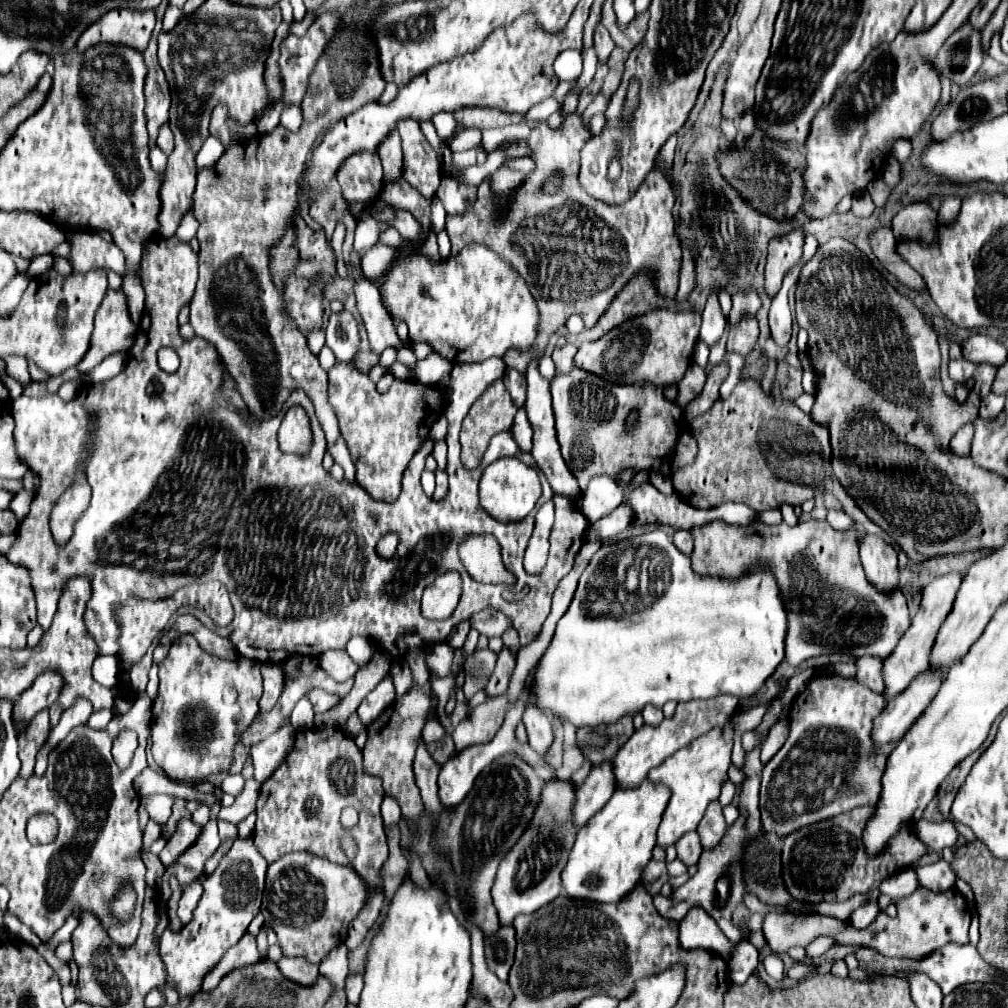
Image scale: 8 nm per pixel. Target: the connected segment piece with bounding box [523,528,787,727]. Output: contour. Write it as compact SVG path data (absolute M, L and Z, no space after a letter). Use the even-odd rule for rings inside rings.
M656 528L648 533L645 533L644 540L648 542L649 551L664 550L671 561L671 583L669 583L669 561L663 553L661 559L649 559L649 569L647 569L647 575L651 577L651 583L649 583L649 597L659 597L657 603L647 603L651 607L643 609L643 611L637 611L637 613L631 613L631 615L625 615L625 617L619 617L615 619L613 615L597 615L593 617L593 603L595 603L595 571L597 571L597 565L601 565L601 561L605 557L609 557L609 553L613 553L613 549L617 547L611 547L612 545L603 545L599 549L599 553L593 557L593 561L589 561L587 569L583 571L581 579L579 579L579 587L577 587L577 593L567 609L567 613L561 617L561 621L557 623L557 631L547 647L547 651L543 653L543 657L537 661L537 665L531 669L531 681L529 685L525 683L523 689L529 691L529 703L539 707L541 711L547 711L549 715L553 717L561 717L569 723L573 723L575 727L599 727L599 725L611 725L611 723L617 723L621 717L625 715L635 715L639 713L645 705L655 705L657 709L661 709L667 701L675 699L675 701L691 701L691 699L711 699L711 697L717 697L717 695L735 695L739 699L743 697L751 697L753 693L757 693L765 679L769 675L775 673L777 665L783 661L785 657L785 629L787 629L787 617L785 617L785 609L783 609L783 603L779 599L779 589L777 589L777 583L775 583L775 577L771 571L763 569L763 571L751 571L747 573L745 577L741 579L719 579L719 577L709 577L709 575L699 575L693 571L691 567L691 559L687 555L683 555L677 547L673 544L672 540L659 528Z

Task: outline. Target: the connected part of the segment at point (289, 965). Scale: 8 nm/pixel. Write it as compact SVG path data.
M283 957L277 965L285 977L301 985L309 985L319 975L319 965L305 961L305 957Z

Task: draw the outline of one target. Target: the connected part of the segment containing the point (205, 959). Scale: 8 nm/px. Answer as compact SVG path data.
M237 839L229 853L221 859L215 873L203 873L199 877L203 885L203 897L193 911L193 919L183 925L181 931L165 929L159 943L159 955L167 971L165 983L159 987L163 995L169 987L175 989L181 999L191 999L195 993L201 991L203 977L219 963L225 951L247 933L249 923L259 913L265 887L265 871L267 863L261 853L257 853L253 841Z

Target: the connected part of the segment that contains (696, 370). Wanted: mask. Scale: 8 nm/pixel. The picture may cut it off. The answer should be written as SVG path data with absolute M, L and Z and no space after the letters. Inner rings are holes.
M691 365L685 373L685 377L681 379L681 383L677 385L677 405L681 405L681 409L685 409L685 405L697 397L697 393L701 393L705 385L705 371L699 365Z

